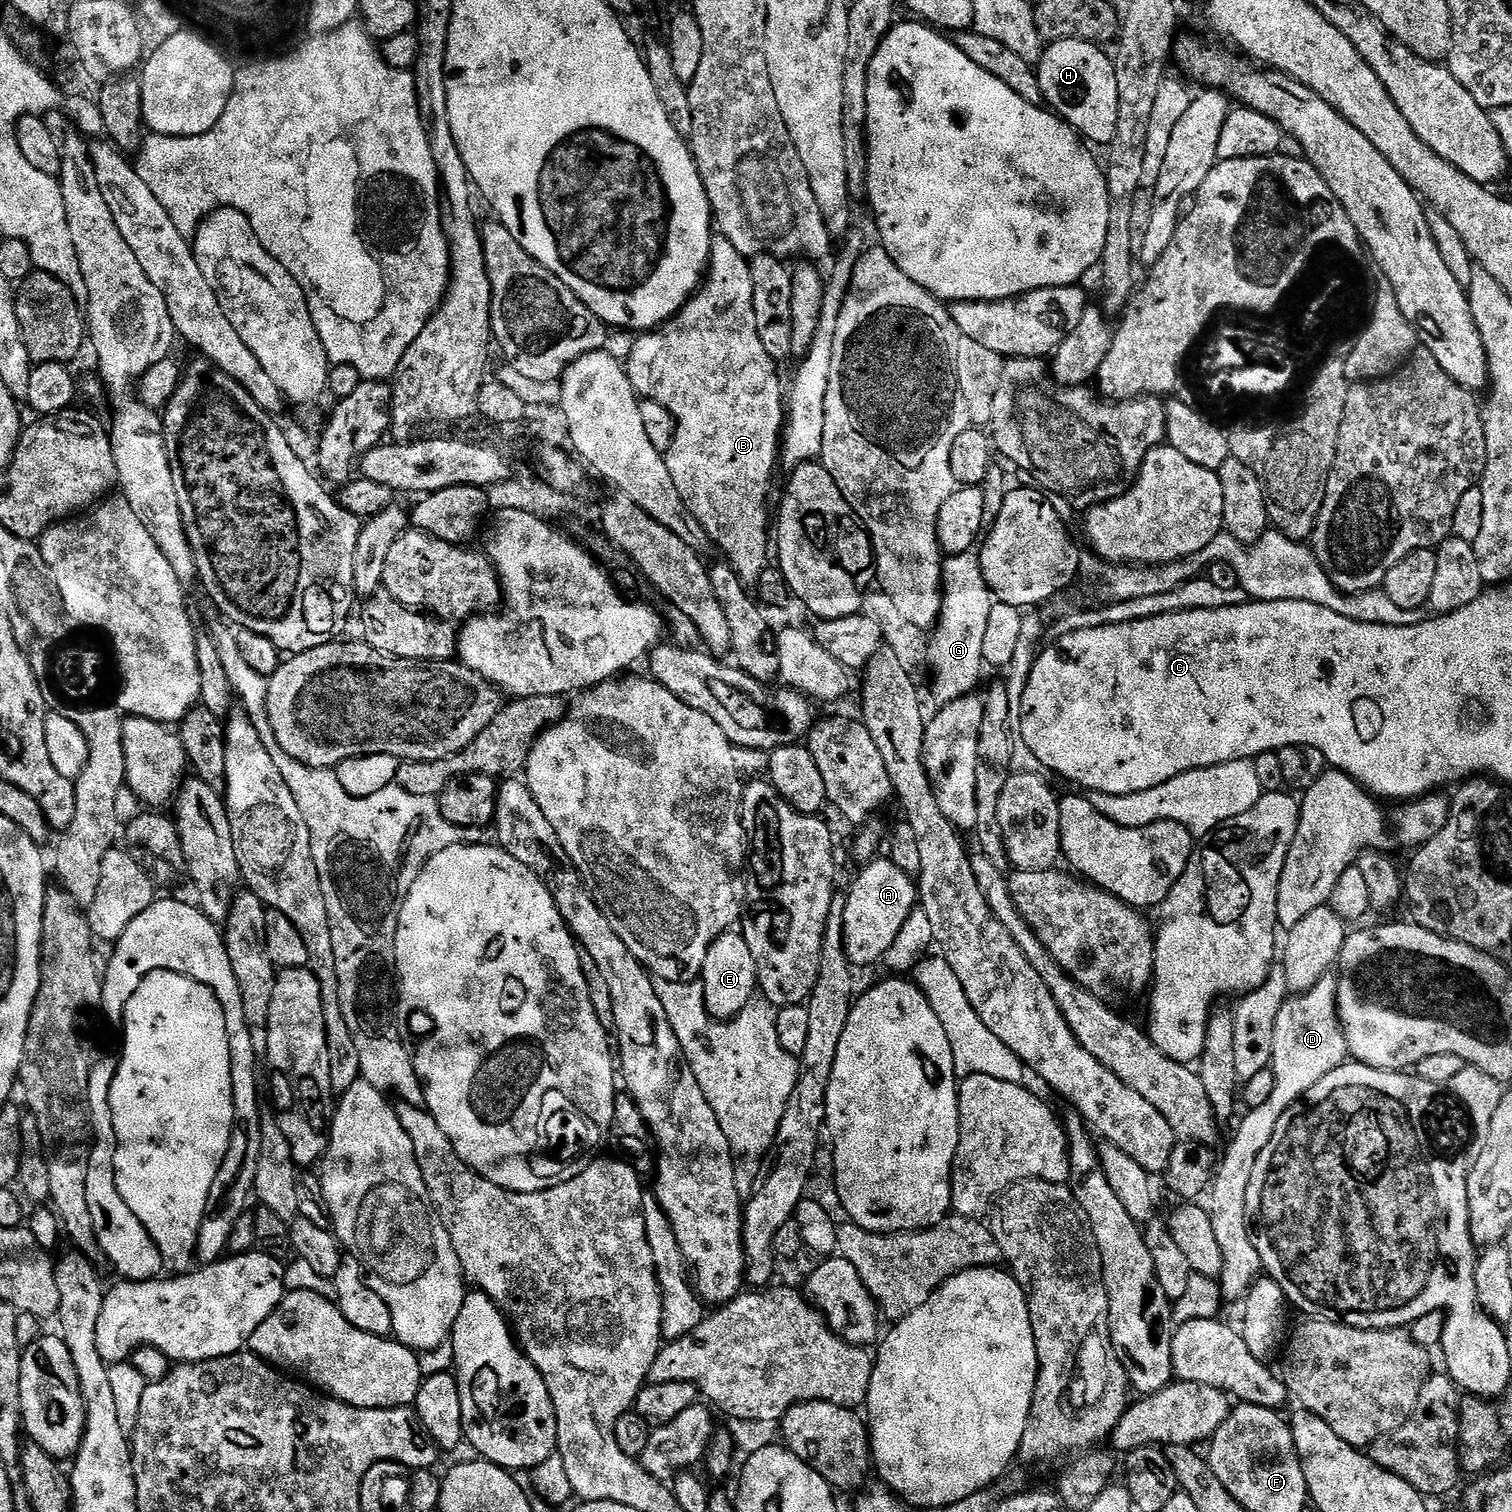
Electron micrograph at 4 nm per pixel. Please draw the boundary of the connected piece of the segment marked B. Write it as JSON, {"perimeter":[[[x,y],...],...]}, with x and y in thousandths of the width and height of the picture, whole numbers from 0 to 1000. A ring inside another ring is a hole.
{"perimeter":[[[478,157],[472,158],[471,167],[468,171],[468,179],[460,194],[451,202],[449,206],[444,209],[440,214],[431,218],[423,223],[423,225],[418,230],[418,233],[414,237],[415,249],[419,255],[421,262],[435,266],[435,269],[440,269],[447,280],[446,292],[443,298],[439,300],[439,305],[443,311],[443,316],[446,316],[446,324],[454,332],[456,340],[464,345],[467,353],[472,360],[479,365],[481,372],[483,373],[488,382],[493,388],[500,388],[503,386],[503,381],[506,376],[509,375],[508,370],[508,341],[509,337],[507,333],[509,323],[511,322],[511,312],[515,310],[515,302],[517,299],[517,286],[520,277],[520,257],[516,255],[516,246],[514,239],[507,234],[504,226],[501,224],[501,210],[499,210],[499,184],[496,184],[496,172],[485,164],[482,159]]]}

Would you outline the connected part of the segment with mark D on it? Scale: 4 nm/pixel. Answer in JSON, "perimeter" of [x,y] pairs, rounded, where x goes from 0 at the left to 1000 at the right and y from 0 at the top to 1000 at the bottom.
{"perimeter":[[[878,644],[868,654],[853,658],[845,669],[845,676],[843,677],[842,697],[840,704],[840,708],[843,712],[843,724],[840,724],[840,726],[835,731],[827,733],[825,736],[825,739],[818,745],[817,749],[815,750],[815,755],[810,762],[810,765],[808,764],[806,765],[806,772],[800,784],[800,790],[798,792],[800,794],[798,794],[799,805],[800,808],[803,808],[803,816],[806,825],[808,826],[808,840],[806,846],[810,860],[817,859],[819,860],[831,849],[835,841],[833,830],[828,821],[828,813],[825,811],[824,803],[824,787],[827,784],[827,776],[829,776],[829,769],[832,769],[832,763],[835,763],[835,761],[837,761],[837,755],[843,753],[843,745],[845,739],[848,739],[848,737],[851,737],[851,734],[853,734],[853,731],[856,731],[856,729],[858,729],[863,722],[867,721],[872,716],[874,716],[877,710],[880,710],[883,706],[888,706],[892,698],[889,680],[886,677],[886,671],[884,667],[883,645]]]}

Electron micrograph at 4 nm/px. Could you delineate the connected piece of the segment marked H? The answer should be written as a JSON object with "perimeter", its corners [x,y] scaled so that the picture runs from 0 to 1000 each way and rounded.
{"perimeter":[[[696,26],[691,31],[687,43],[690,69],[711,85],[718,93],[728,97],[735,95],[739,83],[738,43],[736,38],[730,34],[732,34],[729,31],[715,26]]]}

